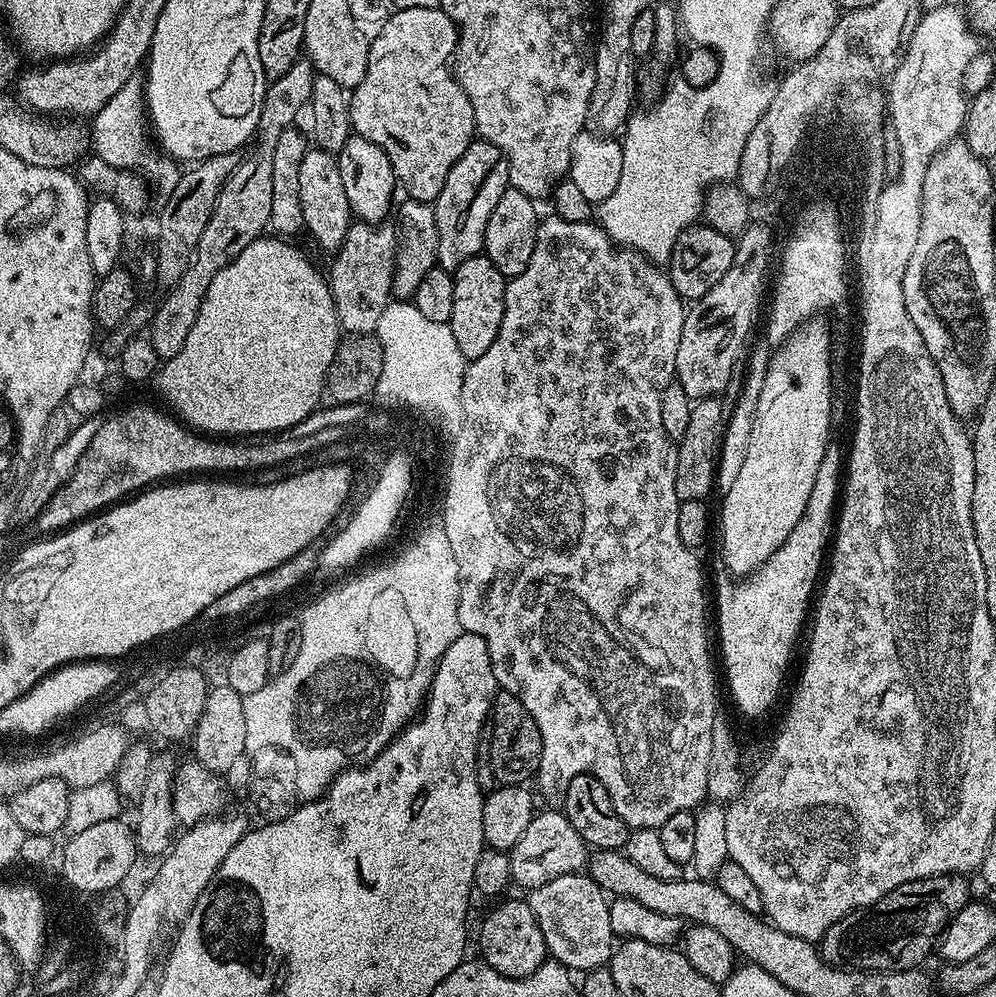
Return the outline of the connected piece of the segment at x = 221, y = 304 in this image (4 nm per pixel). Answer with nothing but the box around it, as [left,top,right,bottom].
[158,238,342,434]

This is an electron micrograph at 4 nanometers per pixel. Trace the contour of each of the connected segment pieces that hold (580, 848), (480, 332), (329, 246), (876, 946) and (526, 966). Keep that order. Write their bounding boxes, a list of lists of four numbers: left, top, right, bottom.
[[508,810,590,890],[450,254,506,361],[298,147,354,254],[818,874,970,972],[480,899,549,980]]

